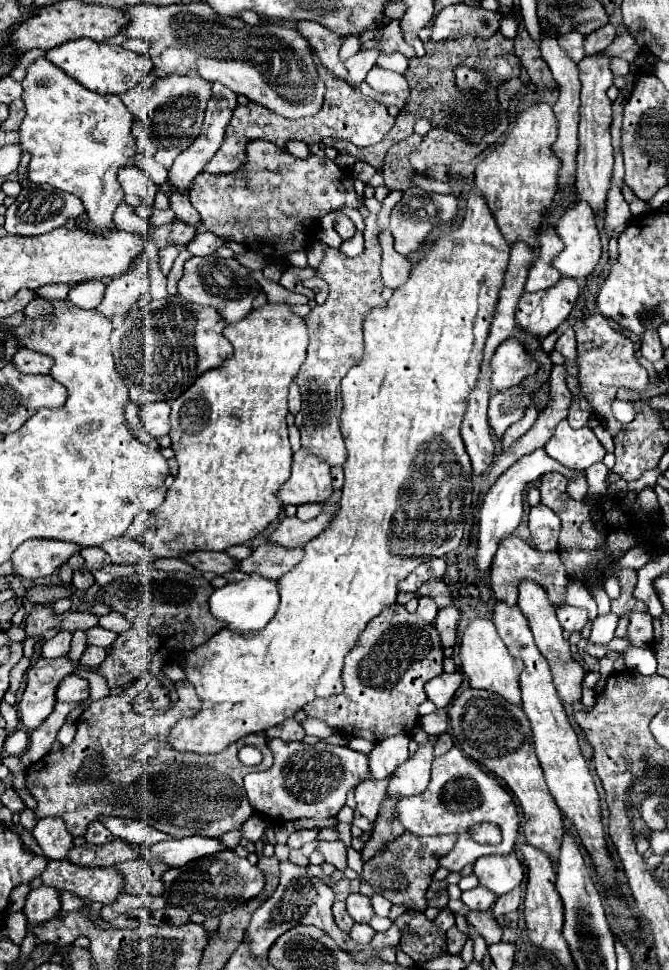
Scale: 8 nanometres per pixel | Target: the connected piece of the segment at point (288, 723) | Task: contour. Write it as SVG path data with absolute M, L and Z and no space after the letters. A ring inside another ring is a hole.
M288 718L288 720L284 720L284 724L278 724L278 726L268 728L266 730L266 736L268 738L280 738L280 740L292 742L292 740L304 740L306 732L304 732L302 724L296 718Z

